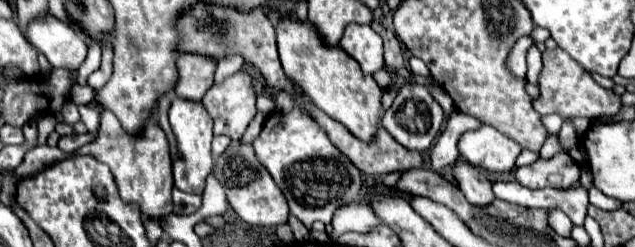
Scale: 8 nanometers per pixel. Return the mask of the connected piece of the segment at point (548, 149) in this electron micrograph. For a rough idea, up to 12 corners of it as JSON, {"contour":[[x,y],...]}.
{"contour":[[549,134],[539,151],[541,159],[561,151],[557,135]]}

